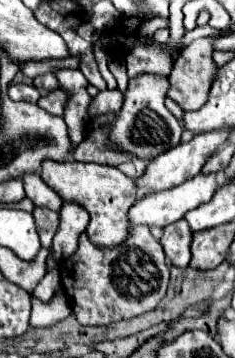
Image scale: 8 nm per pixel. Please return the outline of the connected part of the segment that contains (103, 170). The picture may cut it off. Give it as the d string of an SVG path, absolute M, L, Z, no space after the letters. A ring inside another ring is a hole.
M43 160L41 178L63 200L75 202L89 212L91 220L85 232L97 248L115 248L117 244L121 244L121 240L125 240L131 228L127 220L127 210L137 200L137 190L133 188L131 178L127 178L113 166L85 162L55 162L55 160Z

